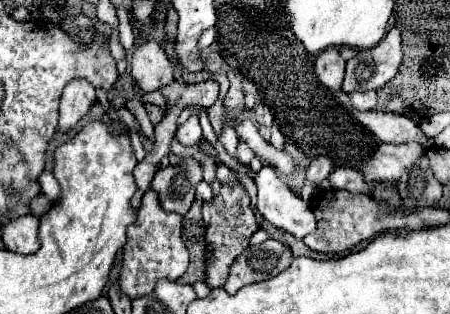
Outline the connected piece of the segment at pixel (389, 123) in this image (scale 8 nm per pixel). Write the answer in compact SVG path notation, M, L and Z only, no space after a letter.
M334 92L334 96L352 112L352 116L364 124L372 134L378 136L382 142L392 142L400 144L404 140L424 140L424 132L416 122L412 122L408 116L402 114L390 114L390 112L380 112L380 110L370 110L370 112L356 112L350 104L348 94L344 92Z

